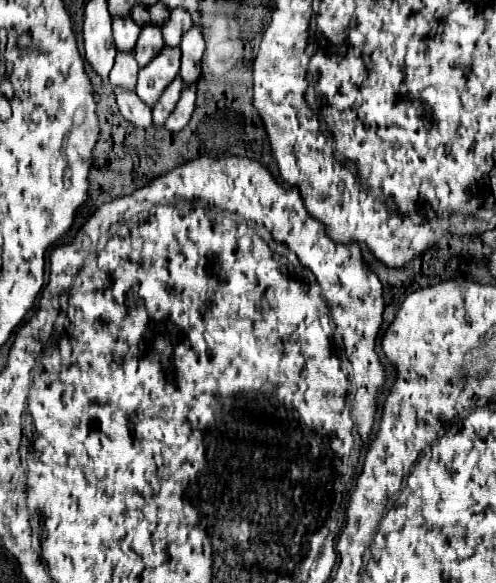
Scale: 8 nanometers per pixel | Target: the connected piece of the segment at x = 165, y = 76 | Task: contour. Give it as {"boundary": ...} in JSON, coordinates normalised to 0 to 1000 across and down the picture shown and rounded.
{"boundary":[[[329,79],[325,89],[280,120],[272,158],[296,182],[308,182],[317,165],[325,165],[325,158],[353,137],[361,127],[361,99],[365,89],[357,79]]]}

